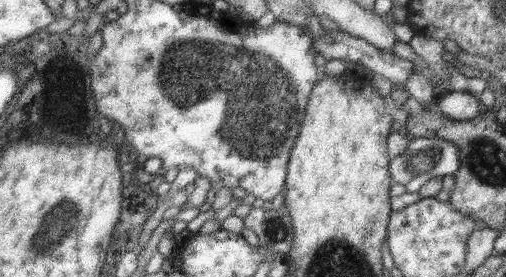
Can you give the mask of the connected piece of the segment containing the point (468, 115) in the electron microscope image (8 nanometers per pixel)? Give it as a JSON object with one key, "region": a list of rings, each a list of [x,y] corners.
{"region":[[[465,91],[444,92],[435,101],[437,110],[451,120],[469,120],[484,108],[476,95]]]}

